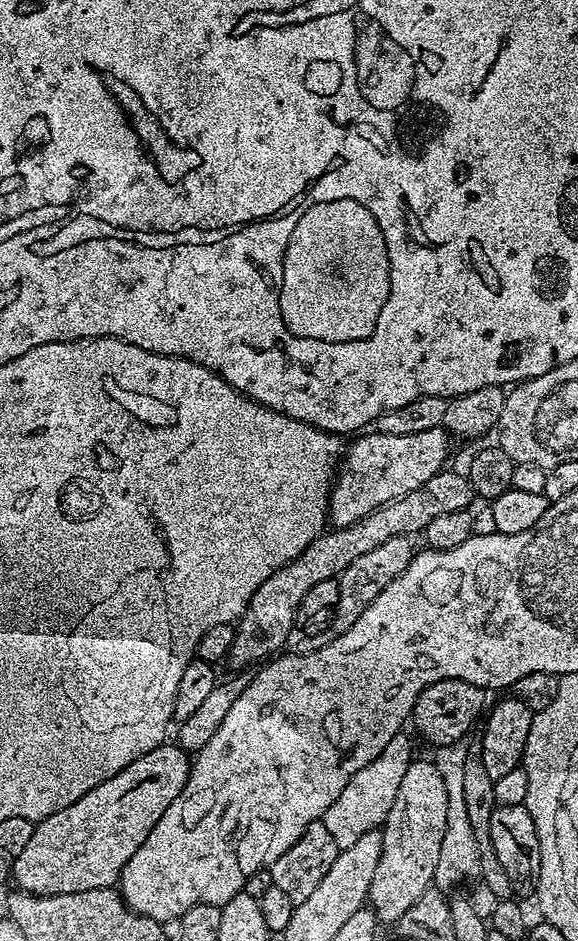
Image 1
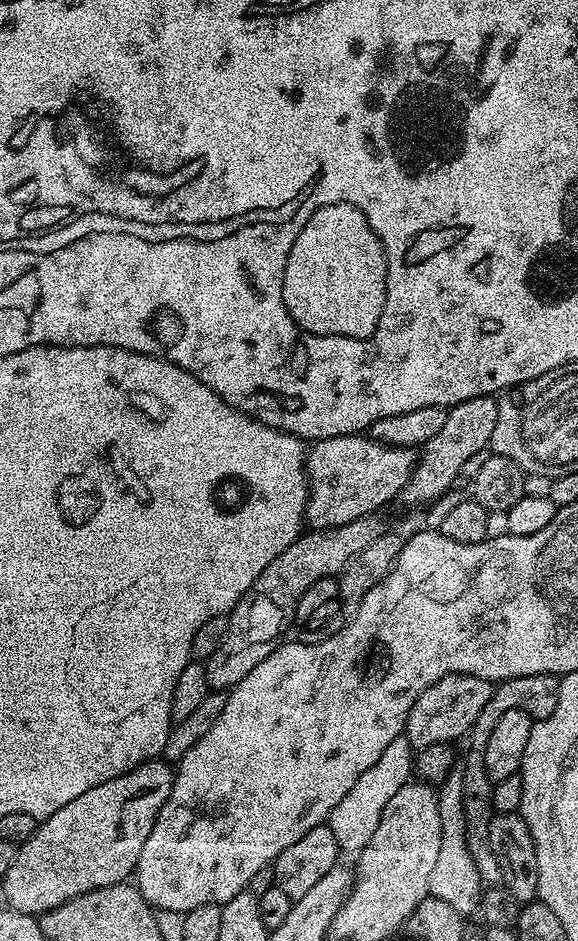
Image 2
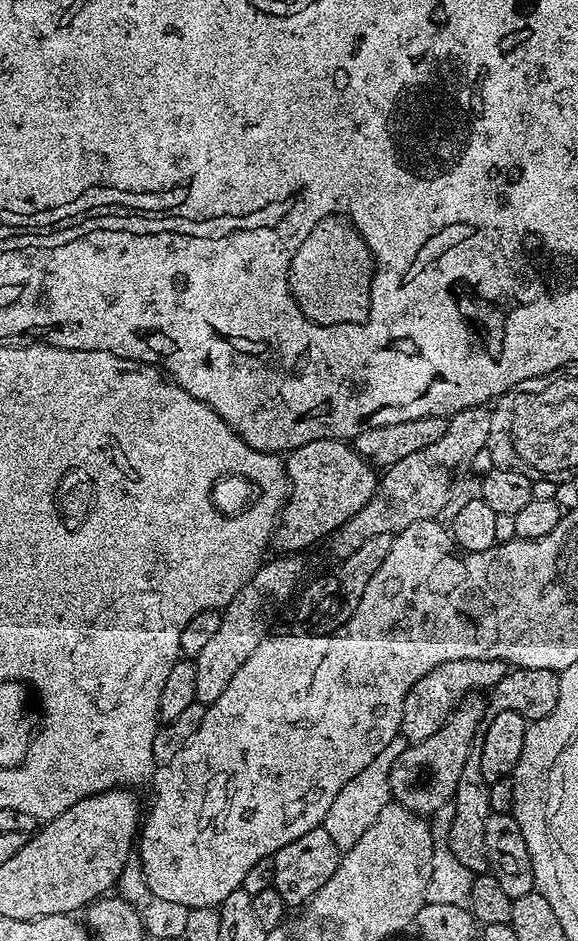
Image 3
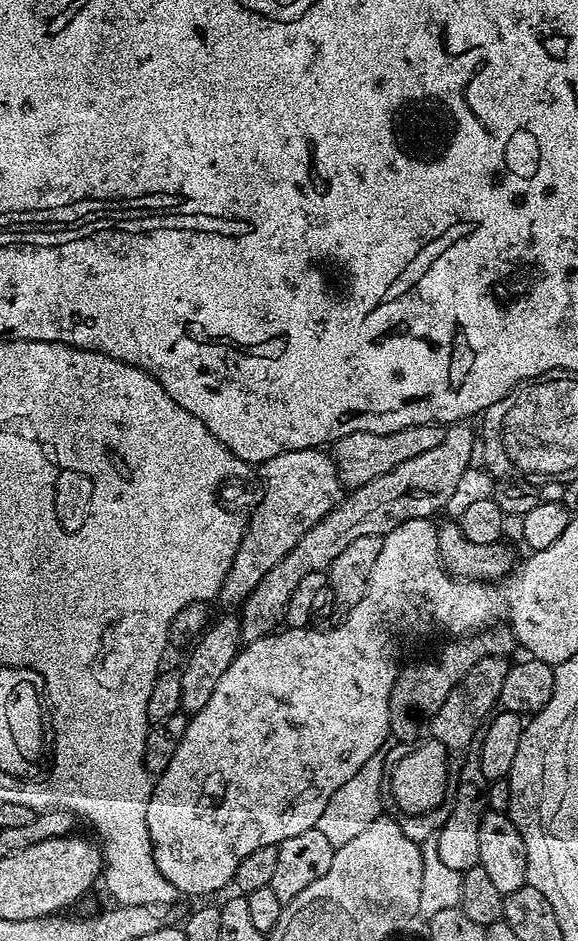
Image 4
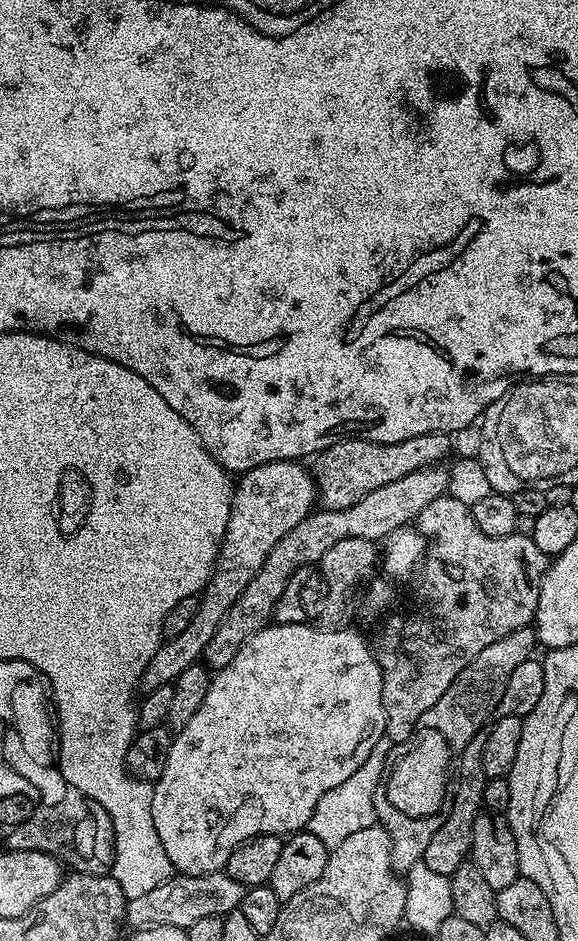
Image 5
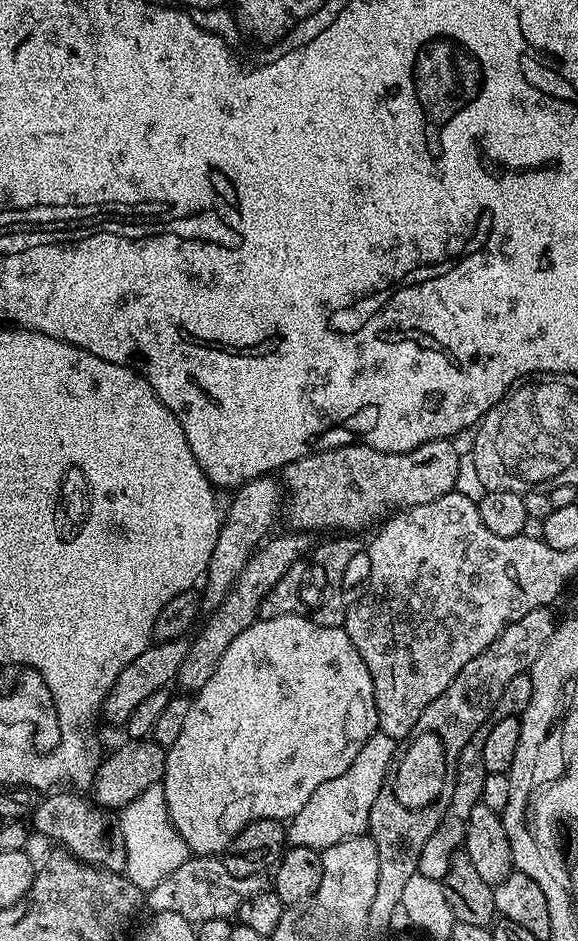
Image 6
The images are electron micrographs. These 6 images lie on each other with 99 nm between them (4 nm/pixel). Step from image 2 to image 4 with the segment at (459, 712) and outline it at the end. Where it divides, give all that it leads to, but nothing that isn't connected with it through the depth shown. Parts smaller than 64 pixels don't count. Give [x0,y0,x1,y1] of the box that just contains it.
[390,626,518,746]

